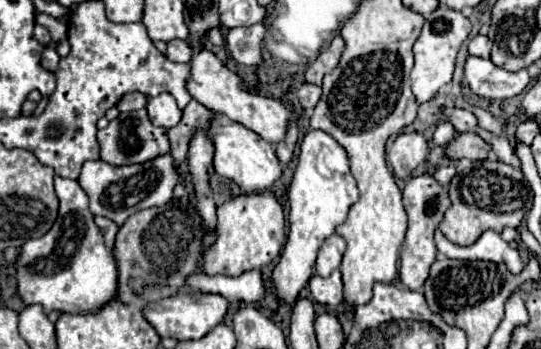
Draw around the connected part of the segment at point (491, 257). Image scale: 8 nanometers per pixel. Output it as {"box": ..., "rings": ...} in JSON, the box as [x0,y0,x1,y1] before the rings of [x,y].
{"box":[435,231,525,273],"rings":[[[435,231],[435,245],[437,249],[449,259],[479,259],[491,263],[505,263],[511,273],[521,273],[525,263],[517,249],[513,249],[497,231],[485,231],[473,245],[459,247],[443,237],[443,233]]]}

